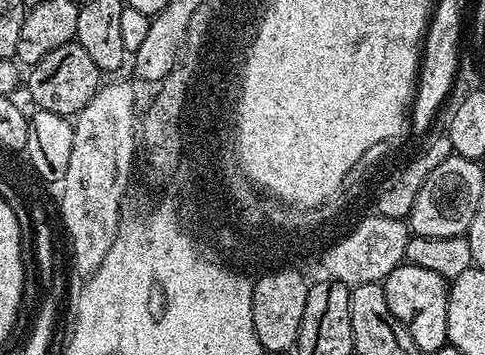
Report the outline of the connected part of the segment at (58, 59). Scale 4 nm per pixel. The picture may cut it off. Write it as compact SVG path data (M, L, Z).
M76 42L59 46L52 50L45 58L40 58L30 69L30 77L25 77L24 88L30 91L34 99L34 108L43 112L60 114L67 118L74 118L78 112L84 110L104 80L104 73L92 62L92 58L84 51L84 46Z

